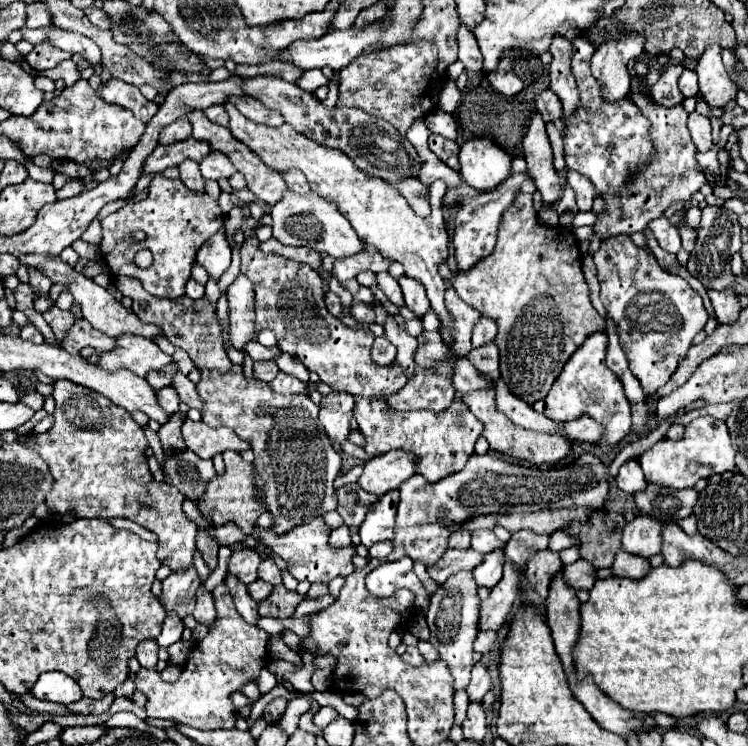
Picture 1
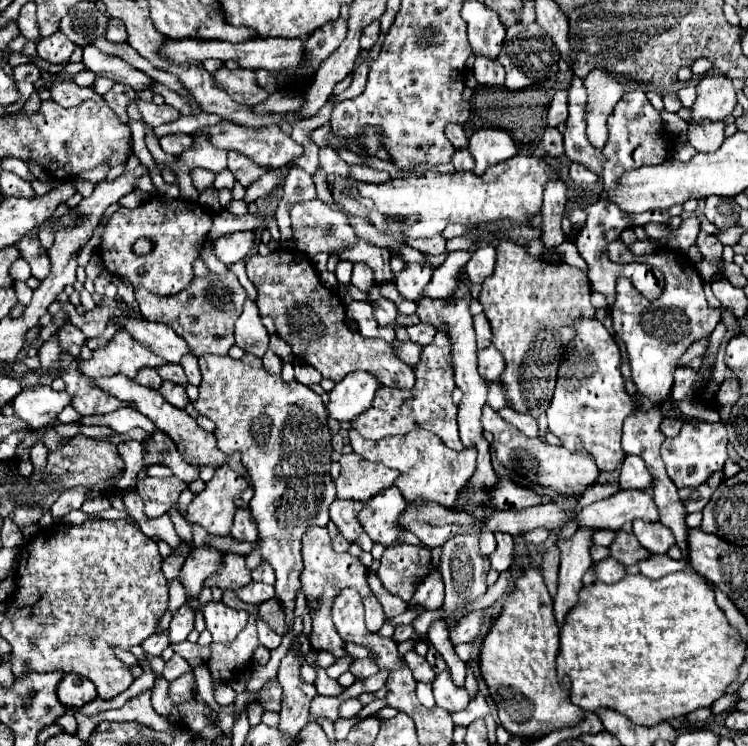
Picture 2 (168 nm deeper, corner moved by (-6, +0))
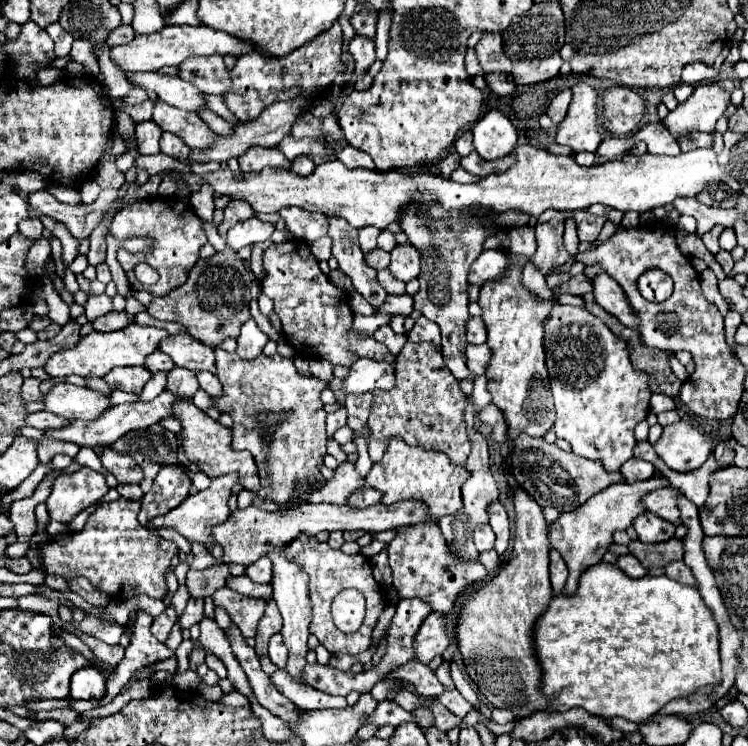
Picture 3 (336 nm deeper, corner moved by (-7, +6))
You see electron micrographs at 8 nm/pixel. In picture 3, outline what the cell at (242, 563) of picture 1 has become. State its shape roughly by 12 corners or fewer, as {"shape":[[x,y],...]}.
{"shape":[[227,564],[189,570],[191,598],[207,598],[225,586]]}

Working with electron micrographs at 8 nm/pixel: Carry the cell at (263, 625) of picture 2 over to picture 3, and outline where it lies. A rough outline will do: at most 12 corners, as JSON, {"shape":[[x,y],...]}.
{"shape":[[275,634],[269,642],[269,658],[277,668],[287,664],[283,636]]}

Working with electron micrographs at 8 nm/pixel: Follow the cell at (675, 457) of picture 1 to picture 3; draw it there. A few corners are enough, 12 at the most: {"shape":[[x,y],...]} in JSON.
{"shape":[[679,420],[653,444],[677,472],[701,468],[713,440]]}

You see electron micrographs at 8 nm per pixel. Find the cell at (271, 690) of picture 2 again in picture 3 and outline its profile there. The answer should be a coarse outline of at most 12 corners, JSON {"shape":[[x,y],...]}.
{"shape":[[275,600],[267,602],[257,628],[255,652],[263,672],[275,672],[267,656],[269,638],[281,632],[283,620]]}

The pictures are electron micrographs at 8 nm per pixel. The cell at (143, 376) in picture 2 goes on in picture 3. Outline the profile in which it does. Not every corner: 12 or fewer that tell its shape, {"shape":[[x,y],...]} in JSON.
{"shape":[[143,366],[115,368],[103,380],[113,390],[141,394],[151,378]]}

